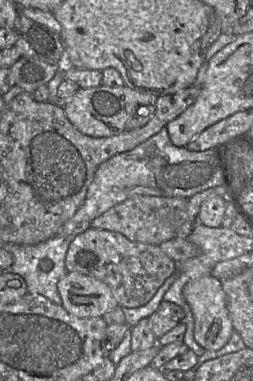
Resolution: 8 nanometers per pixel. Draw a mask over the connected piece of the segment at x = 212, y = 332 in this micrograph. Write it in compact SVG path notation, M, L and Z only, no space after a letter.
M211 274L188 282L183 296L194 316L194 338L205 350L217 351L229 341L234 328L222 282Z

